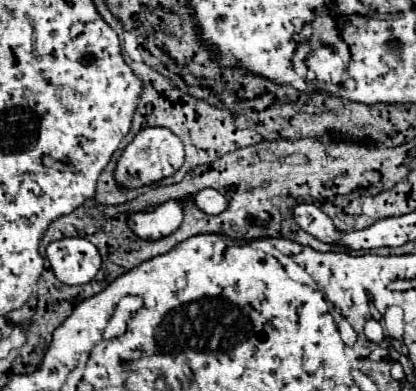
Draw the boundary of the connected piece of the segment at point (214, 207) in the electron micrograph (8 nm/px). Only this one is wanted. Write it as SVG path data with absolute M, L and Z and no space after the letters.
M213 188L201 190L201 192L195 196L195 204L197 204L203 212L213 214L213 216L217 216L217 214L221 214L221 212L225 212L225 210L229 208L229 200L227 200L223 194L219 194L217 190L213 190Z

